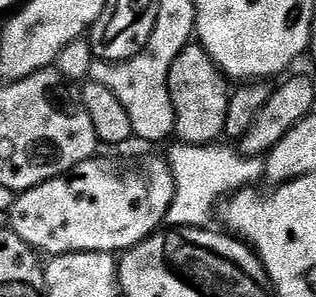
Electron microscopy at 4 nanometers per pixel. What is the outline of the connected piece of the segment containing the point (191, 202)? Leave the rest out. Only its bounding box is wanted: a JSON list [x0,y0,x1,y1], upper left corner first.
[165,142,265,229]

